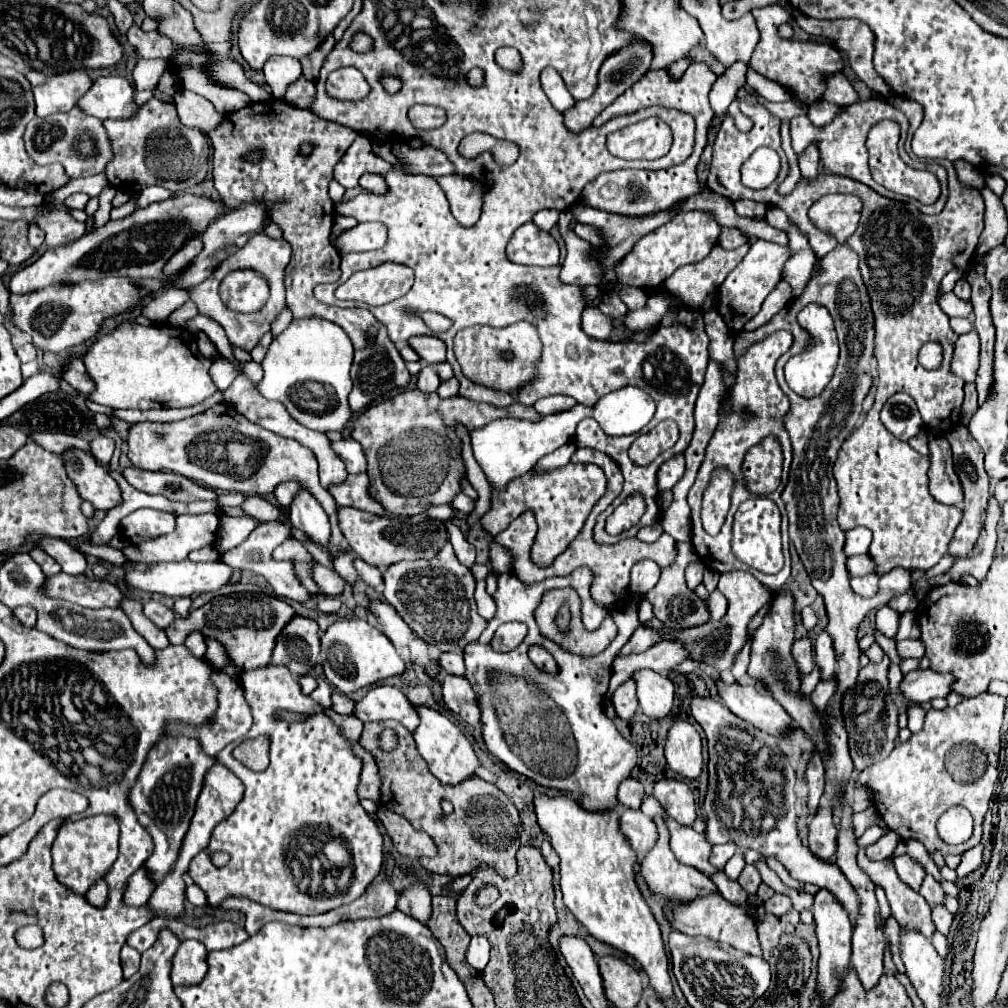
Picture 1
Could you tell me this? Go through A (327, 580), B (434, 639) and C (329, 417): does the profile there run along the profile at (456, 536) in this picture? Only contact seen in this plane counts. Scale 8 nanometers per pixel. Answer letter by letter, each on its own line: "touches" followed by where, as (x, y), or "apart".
A: apart
B: touches (456, 555)
C: apart

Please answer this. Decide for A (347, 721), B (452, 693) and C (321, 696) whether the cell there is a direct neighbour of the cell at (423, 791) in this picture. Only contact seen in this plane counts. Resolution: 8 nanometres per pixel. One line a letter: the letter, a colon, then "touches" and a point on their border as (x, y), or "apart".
A: touches (361, 733)
B: apart
C: apart

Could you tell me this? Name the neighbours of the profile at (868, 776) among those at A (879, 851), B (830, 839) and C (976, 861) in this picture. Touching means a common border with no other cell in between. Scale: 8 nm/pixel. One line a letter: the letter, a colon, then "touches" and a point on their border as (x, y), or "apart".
A: touches (896, 833)
B: apart
C: touches (970, 848)

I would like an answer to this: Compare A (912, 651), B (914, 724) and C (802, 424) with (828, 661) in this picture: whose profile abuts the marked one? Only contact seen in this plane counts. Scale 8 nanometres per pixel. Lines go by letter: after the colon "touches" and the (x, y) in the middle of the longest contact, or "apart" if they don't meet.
A: apart
B: apart
C: touches (834, 650)

